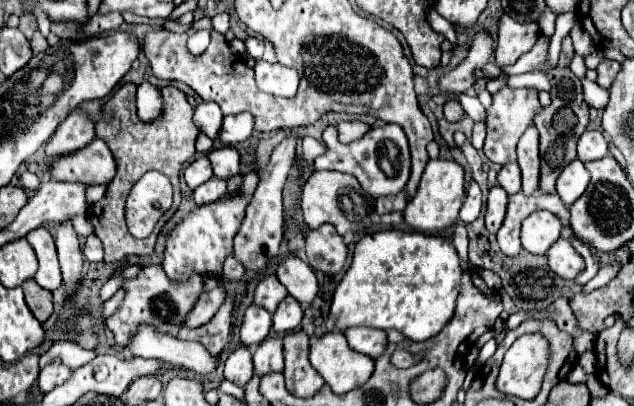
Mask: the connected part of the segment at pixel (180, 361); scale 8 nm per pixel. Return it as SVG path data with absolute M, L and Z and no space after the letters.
M148 325L136 327L126 347L132 353L132 357L160 359L170 365L196 371L200 375L212 373L218 365L218 357L212 357L200 343L180 341L174 335L162 335L160 331Z

